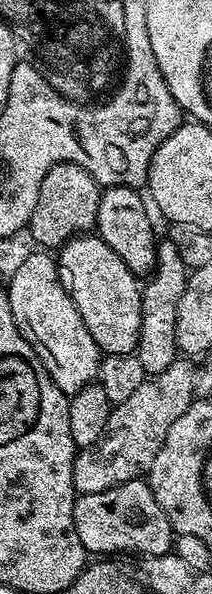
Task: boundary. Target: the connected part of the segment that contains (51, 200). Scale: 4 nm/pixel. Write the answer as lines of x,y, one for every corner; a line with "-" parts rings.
55,164
43,176
35,208
29,214
27,229
34,243
41,248
60,248
75,237
88,235
97,224
101,191
102,187
79,164

